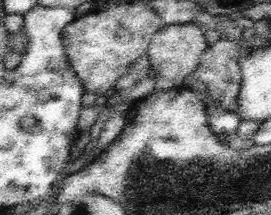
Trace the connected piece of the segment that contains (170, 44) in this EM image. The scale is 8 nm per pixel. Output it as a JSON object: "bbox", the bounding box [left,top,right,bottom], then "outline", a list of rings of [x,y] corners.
{"bbox":[147,23,209,91],"outline":[[[176,23],[176,25],[165,25],[155,33],[147,49],[147,54],[152,69],[156,73],[156,91],[181,87],[184,79],[193,75],[201,61],[201,56],[209,46],[206,36],[204,36],[204,30],[203,26],[195,23]]]}

